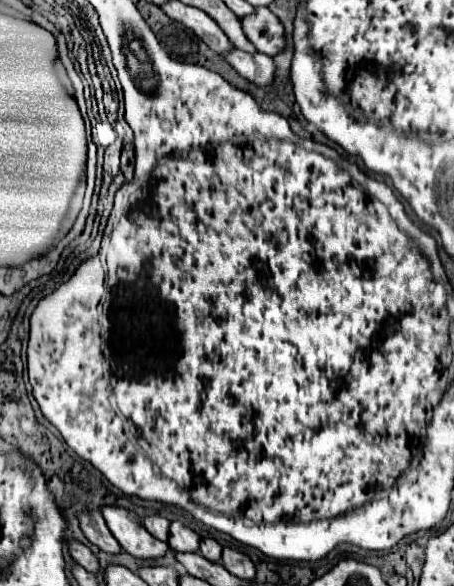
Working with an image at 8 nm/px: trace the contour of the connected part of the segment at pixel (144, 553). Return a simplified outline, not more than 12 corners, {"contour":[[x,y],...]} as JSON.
{"contour":[[102,505],[108,529],[138,559],[166,553],[126,507]]}

